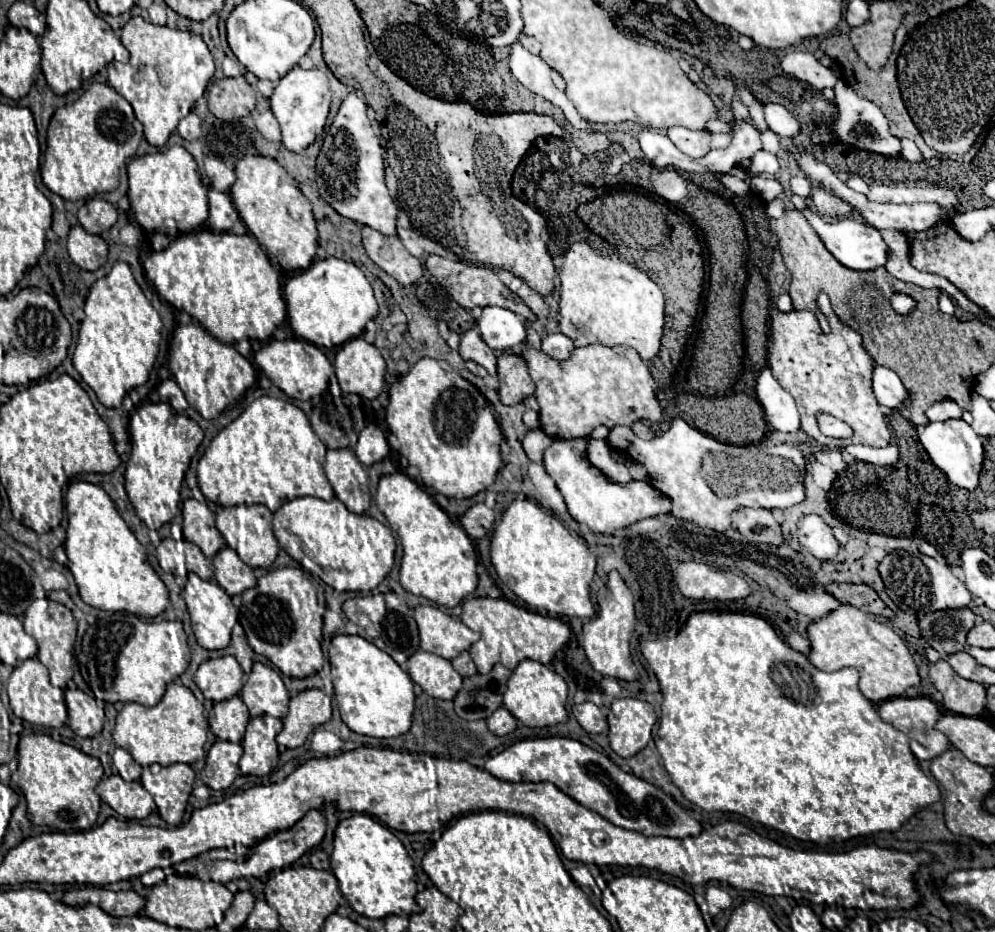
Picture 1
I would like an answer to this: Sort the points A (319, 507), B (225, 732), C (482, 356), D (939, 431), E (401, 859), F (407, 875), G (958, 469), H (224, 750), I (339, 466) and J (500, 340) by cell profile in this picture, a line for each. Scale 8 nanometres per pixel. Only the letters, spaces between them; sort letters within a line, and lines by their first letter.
A
B
C
D G
E F
H
I
J

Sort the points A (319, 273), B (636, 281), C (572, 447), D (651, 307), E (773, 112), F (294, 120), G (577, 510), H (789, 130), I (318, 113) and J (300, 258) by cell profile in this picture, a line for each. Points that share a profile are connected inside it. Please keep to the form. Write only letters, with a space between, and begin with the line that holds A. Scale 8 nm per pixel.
A
B D
C G
E H
F I
J

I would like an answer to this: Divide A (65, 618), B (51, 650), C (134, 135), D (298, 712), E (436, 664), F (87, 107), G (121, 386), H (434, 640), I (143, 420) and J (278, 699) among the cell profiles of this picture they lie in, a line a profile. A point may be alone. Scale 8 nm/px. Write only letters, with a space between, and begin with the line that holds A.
A B
C F
D
E
G
H
I
J

